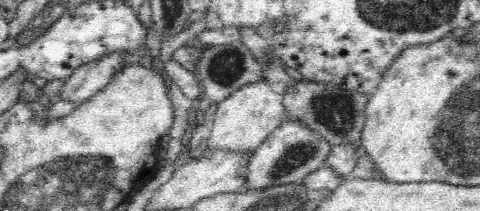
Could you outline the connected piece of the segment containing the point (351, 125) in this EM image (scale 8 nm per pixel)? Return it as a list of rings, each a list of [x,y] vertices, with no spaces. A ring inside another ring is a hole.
[[[302,78],[293,87],[285,89],[282,102],[285,106],[285,118],[290,122],[294,122],[294,120],[303,122],[310,130],[315,130],[318,135],[325,138],[332,147],[351,144],[357,148],[358,160],[353,168],[353,176],[386,181],[375,170],[371,159],[367,159],[366,152],[361,146],[361,134],[365,125],[366,105],[369,97],[360,91],[342,89],[332,83],[320,83],[312,79]]]

